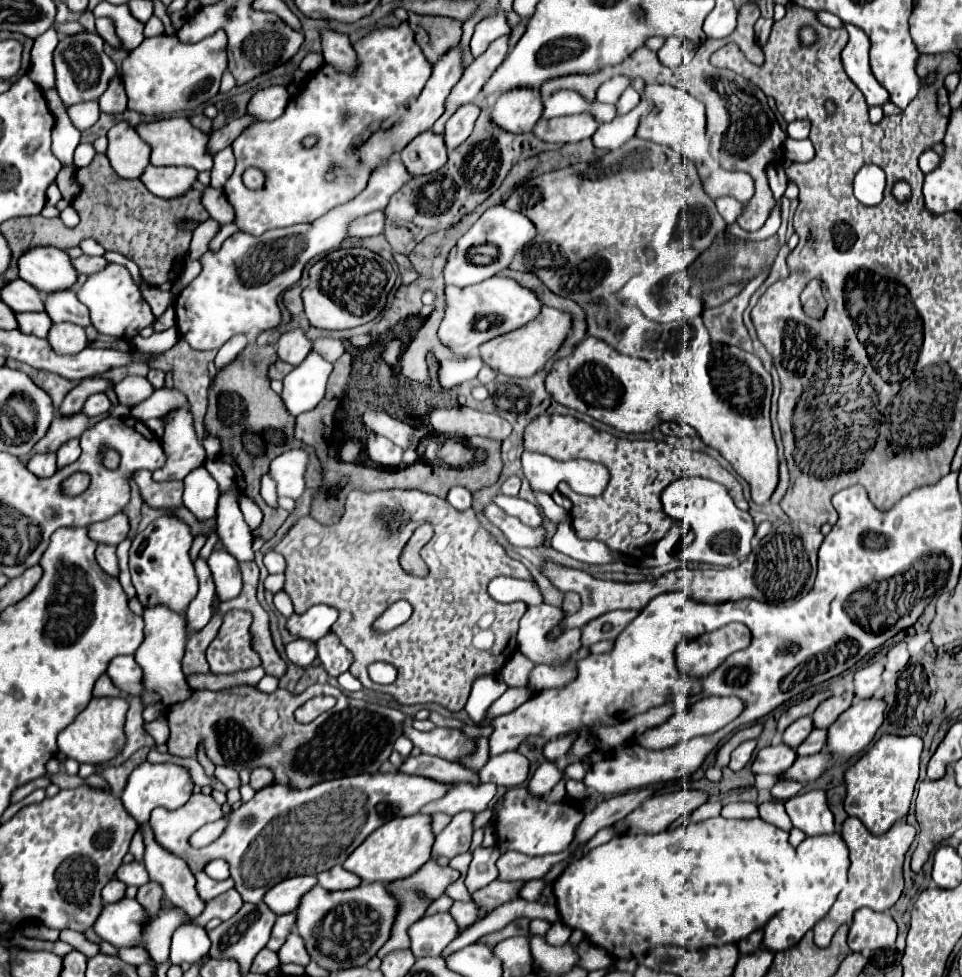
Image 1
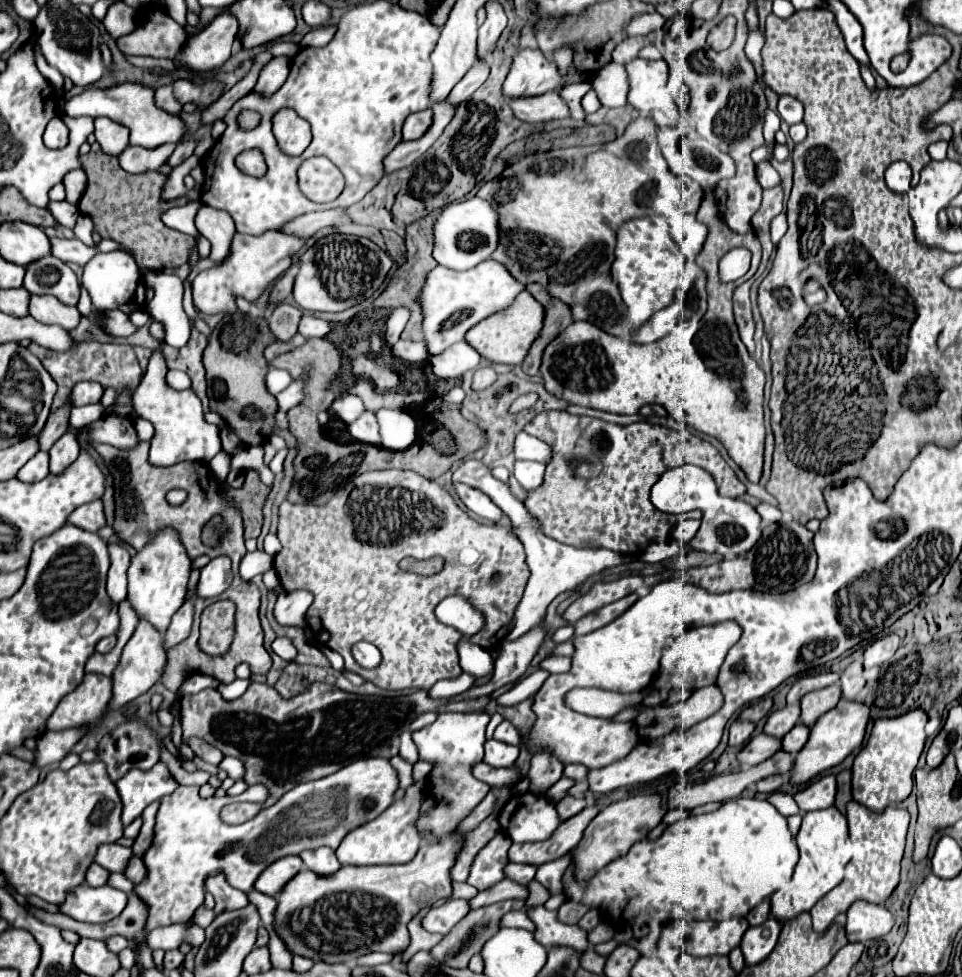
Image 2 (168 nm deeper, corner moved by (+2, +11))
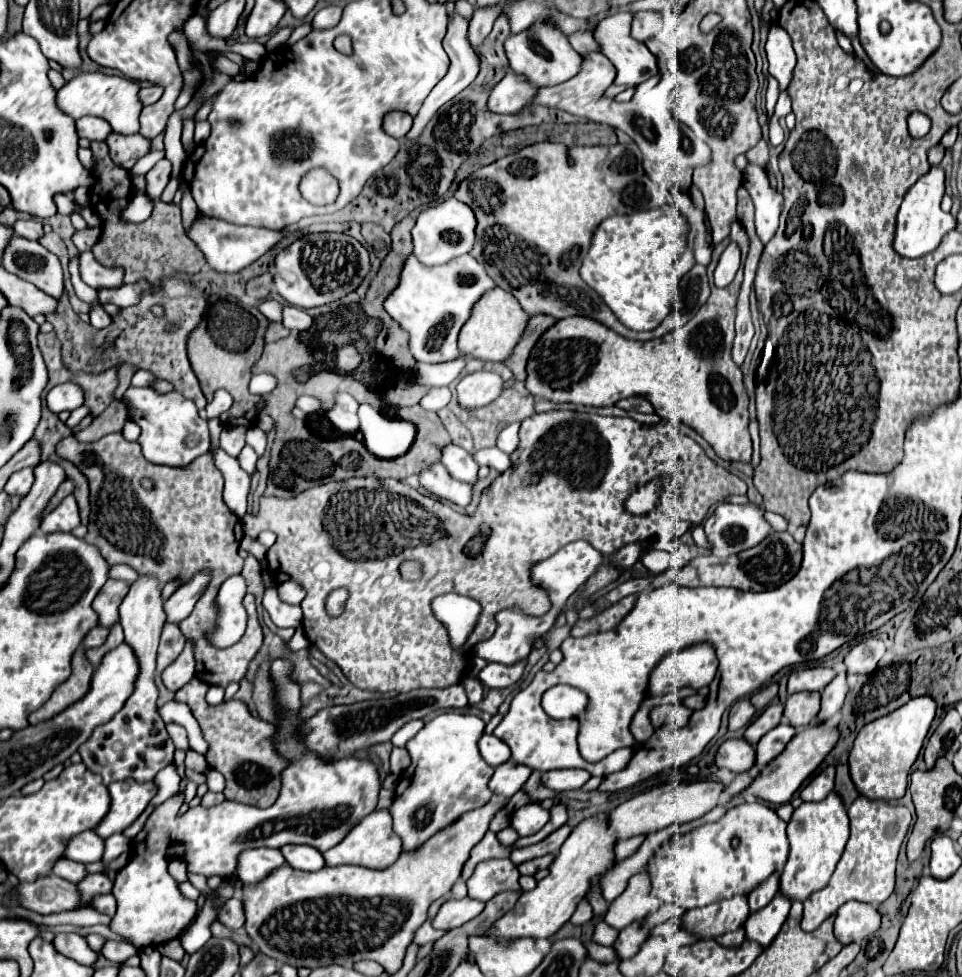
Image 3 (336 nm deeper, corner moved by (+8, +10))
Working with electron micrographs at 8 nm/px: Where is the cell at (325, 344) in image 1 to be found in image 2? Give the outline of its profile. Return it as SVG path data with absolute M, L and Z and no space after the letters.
M302 314L302 320L298 324L298 332L306 338L324 338L330 332L330 326L326 320L320 320L312 314Z

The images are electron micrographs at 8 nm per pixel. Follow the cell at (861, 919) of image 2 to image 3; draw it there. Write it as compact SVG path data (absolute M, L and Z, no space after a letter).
M848 901L844 903L834 921L834 935L842 945L862 941L880 929L880 913L866 903Z

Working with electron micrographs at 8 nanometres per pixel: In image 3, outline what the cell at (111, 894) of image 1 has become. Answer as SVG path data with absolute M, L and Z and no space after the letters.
M60 859L60 863L54 865L52 873L66 879L66 881L70 881L70 883L74 883L74 885L78 885L88 875L84 865L76 863L76 861L70 861L70 859Z

